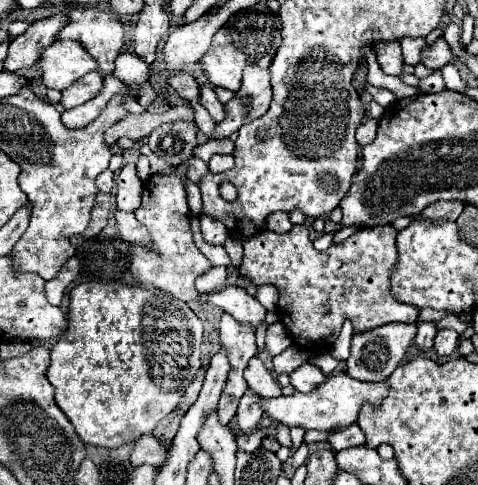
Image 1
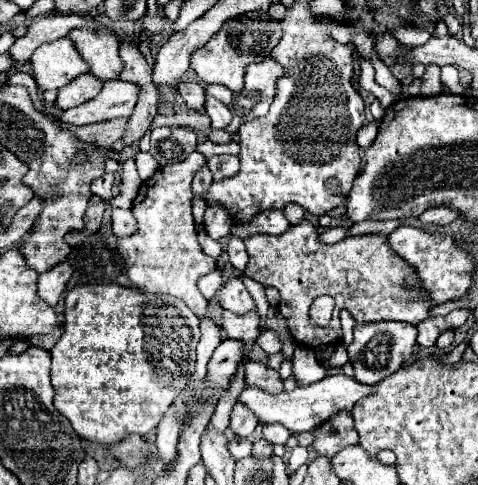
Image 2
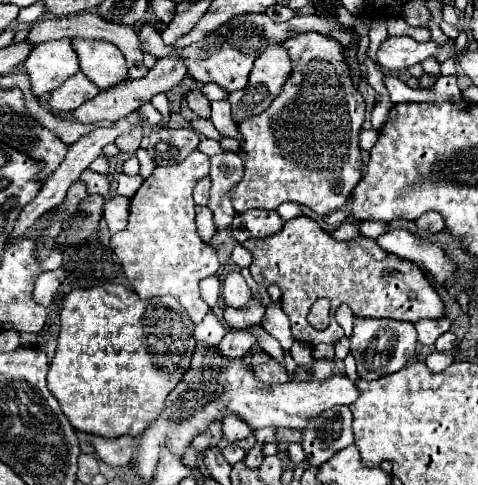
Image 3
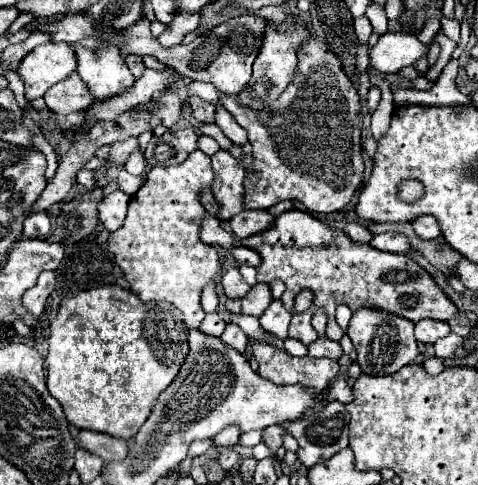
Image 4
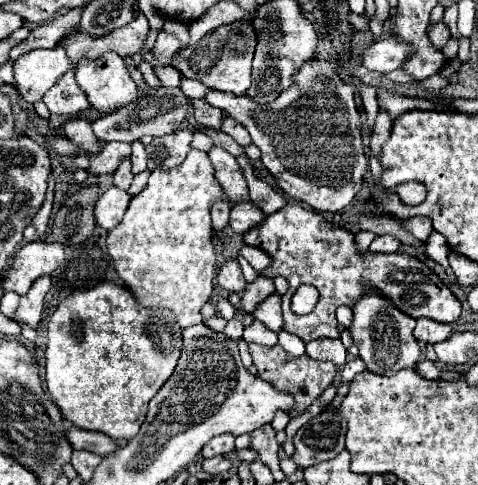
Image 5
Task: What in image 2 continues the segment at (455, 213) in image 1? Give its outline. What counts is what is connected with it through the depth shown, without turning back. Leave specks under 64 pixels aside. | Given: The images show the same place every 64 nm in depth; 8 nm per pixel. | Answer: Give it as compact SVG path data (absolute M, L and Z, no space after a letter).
M430 208L430 210L426 210L418 220L422 222L422 224L436 224L436 226L446 226L446 224L450 224L452 220L454 220L456 216L452 216L452 212L448 212L448 208Z

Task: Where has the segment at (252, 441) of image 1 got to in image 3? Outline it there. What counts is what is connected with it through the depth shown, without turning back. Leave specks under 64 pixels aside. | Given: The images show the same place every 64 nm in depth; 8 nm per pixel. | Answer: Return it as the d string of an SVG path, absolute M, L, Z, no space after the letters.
M226 446L224 450L222 450L222 456L224 456L224 460L228 462L228 464L236 464L236 462L240 462L240 460L244 460L244 450L240 448L240 446Z

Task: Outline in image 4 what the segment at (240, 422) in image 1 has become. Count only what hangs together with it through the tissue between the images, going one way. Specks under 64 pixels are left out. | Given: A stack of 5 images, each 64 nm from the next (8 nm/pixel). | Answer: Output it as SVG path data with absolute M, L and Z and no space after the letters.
M228 428L228 430L224 430L212 438L212 446L214 448L232 448L232 446L236 446L238 436L240 436L240 430Z

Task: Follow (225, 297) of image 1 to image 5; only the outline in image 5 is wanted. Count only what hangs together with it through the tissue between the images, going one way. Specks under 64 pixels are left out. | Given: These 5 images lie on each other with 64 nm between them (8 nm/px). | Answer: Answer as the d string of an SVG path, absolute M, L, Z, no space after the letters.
M226 258L218 266L216 280L228 292L240 292L240 288L244 288L244 284L246 284L246 280L242 276L242 268L240 268L238 260L234 260L234 258Z

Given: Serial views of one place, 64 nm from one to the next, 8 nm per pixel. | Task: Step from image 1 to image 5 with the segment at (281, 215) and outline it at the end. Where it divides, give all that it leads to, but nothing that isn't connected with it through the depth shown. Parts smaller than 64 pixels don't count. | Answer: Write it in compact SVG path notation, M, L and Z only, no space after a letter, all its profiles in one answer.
M252 202L252 208L246 208L244 204L236 204L230 212L230 226L234 232L244 234L246 228L252 228L264 220L264 212Z

